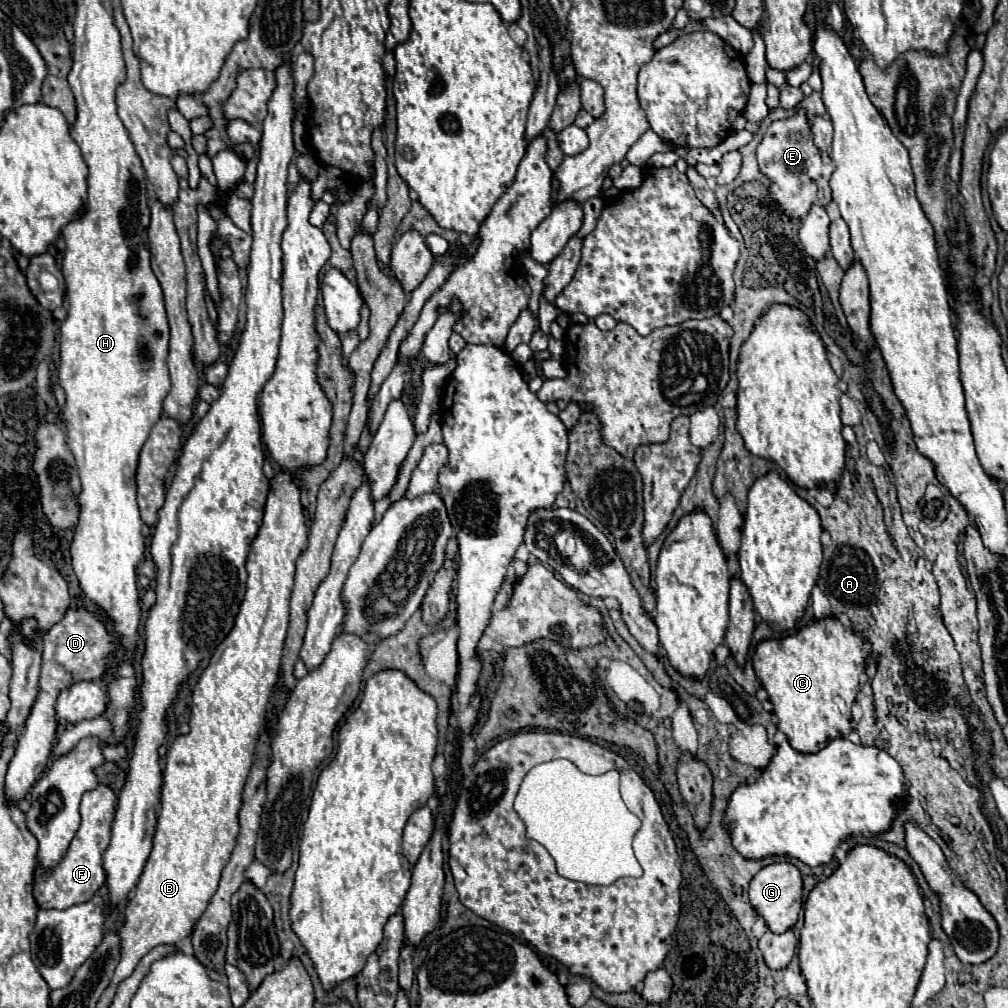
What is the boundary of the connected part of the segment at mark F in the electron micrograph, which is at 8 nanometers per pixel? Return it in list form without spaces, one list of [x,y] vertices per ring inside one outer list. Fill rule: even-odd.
[[[98,786],[98,790],[92,790],[90,794],[82,796],[82,826],[78,834],[74,836],[74,842],[70,844],[70,850],[66,858],[58,864],[58,870],[54,870],[54,878],[46,878],[46,882],[34,884],[34,898],[40,908],[56,908],[66,910],[74,904],[88,902],[98,888],[106,882],[106,872],[102,866],[104,850],[110,842],[110,828],[114,822],[114,806],[116,806],[116,794],[108,786]]]

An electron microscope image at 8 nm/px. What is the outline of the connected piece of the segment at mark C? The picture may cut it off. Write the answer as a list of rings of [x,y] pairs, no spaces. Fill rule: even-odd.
[[[836,618],[814,620],[812,624],[798,630],[796,634],[784,636],[778,642],[764,640],[756,646],[754,672],[770,696],[770,702],[774,706],[772,712],[778,720],[776,724],[778,730],[788,736],[788,742],[794,750],[802,754],[814,754],[814,752],[820,752],[830,740],[844,738],[846,734],[852,732],[850,708],[860,690],[860,674],[864,674],[868,652],[870,652],[870,644],[860,634],[846,630]],[[836,696],[840,696],[840,700],[844,702],[844,708],[840,708],[834,702]]]

